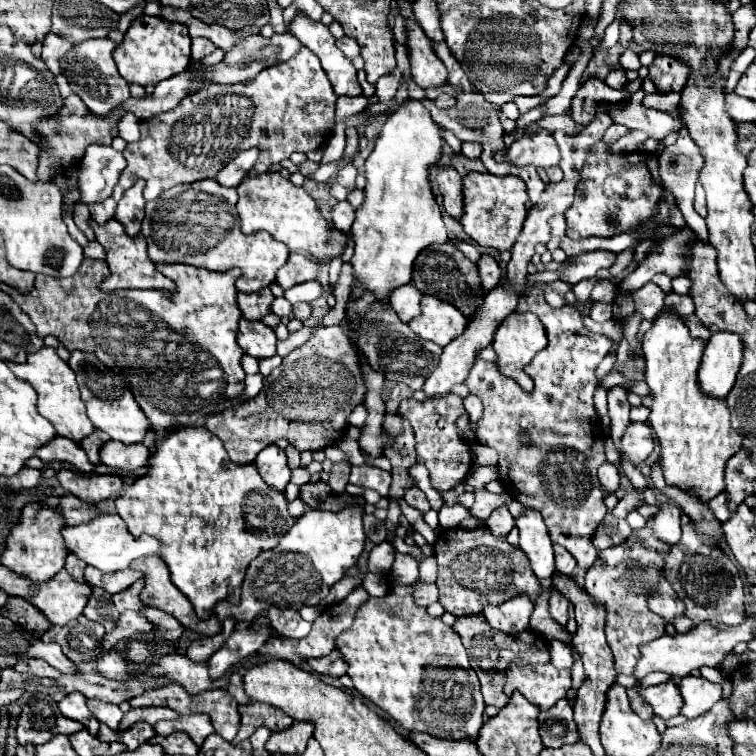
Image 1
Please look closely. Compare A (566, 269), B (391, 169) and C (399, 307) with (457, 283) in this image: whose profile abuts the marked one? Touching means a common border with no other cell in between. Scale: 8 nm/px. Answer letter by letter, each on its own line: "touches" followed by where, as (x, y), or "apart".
A: apart
B: touches (419, 254)
C: touches (417, 287)

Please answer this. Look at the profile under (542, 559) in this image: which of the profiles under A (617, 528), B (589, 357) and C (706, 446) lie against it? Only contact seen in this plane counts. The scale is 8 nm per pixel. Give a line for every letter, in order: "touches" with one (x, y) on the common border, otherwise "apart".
A: apart
B: touches (543, 521)
C: apart

